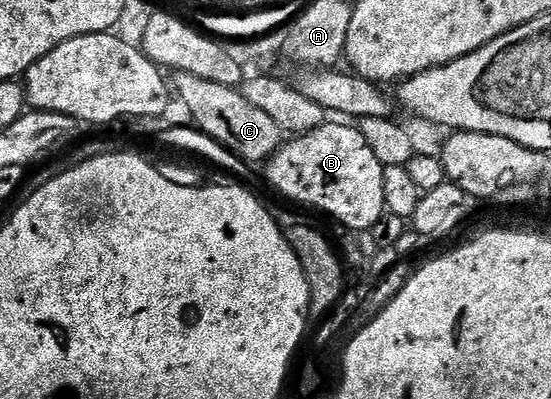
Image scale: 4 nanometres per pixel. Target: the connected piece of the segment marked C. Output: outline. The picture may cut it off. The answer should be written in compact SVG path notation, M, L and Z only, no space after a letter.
M177 72L172 78L172 90L177 101L179 98L186 105L191 118L189 121L197 129L246 162L269 163L271 156L284 144L284 132L280 124L276 124L276 120L272 120L261 108L248 104L241 89L212 84L212 80L192 76L192 72Z

